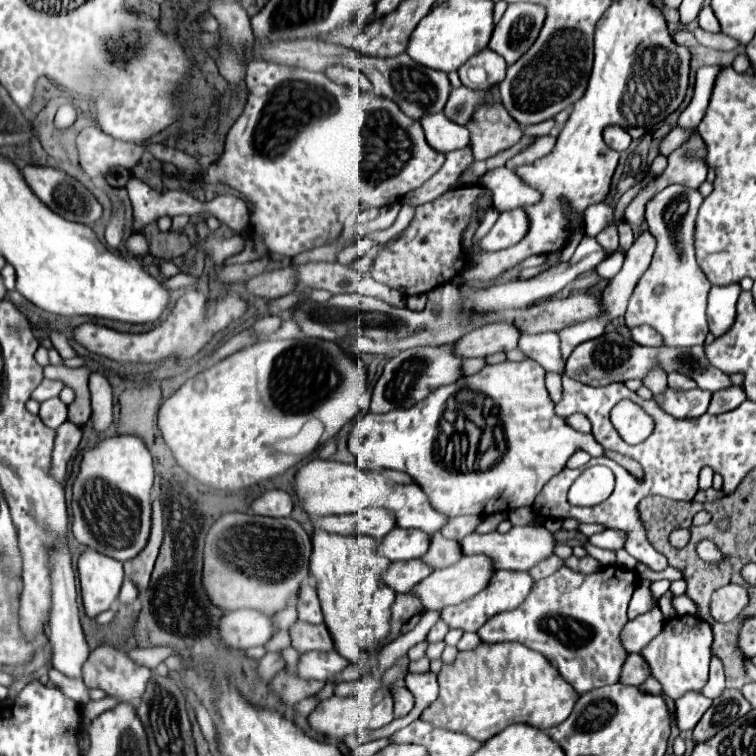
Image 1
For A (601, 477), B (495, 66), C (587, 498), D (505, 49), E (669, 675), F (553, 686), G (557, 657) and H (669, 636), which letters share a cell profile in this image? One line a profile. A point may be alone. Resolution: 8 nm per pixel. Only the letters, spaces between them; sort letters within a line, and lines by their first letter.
A C
B
D
E H
F
G

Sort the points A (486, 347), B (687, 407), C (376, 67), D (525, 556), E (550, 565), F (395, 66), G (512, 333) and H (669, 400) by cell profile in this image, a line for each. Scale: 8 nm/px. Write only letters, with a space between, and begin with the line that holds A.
A G
B H
C F
D
E

